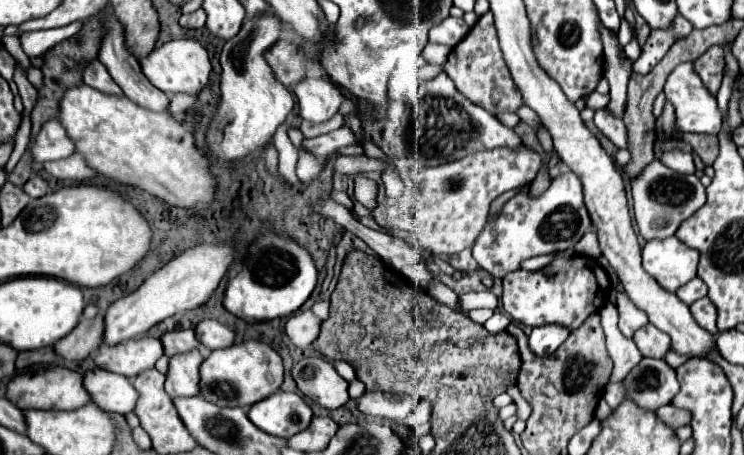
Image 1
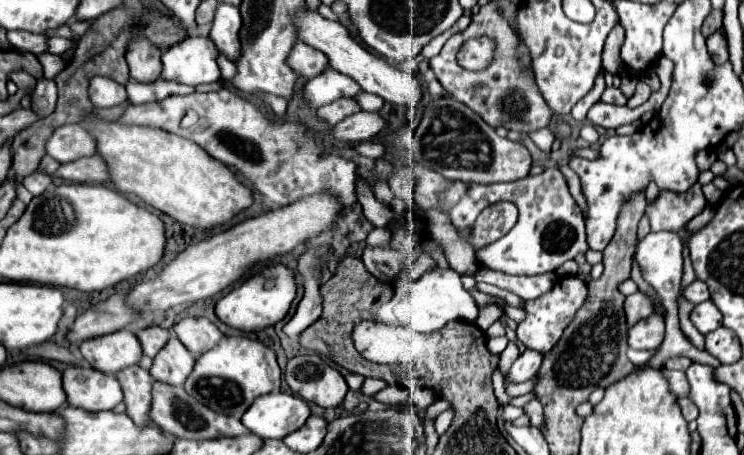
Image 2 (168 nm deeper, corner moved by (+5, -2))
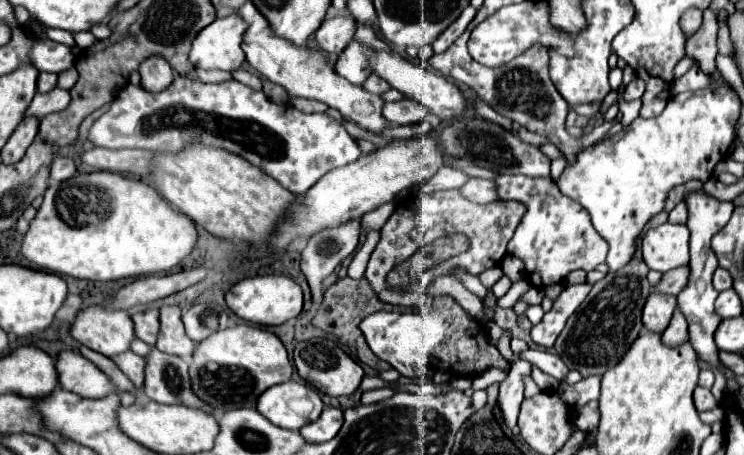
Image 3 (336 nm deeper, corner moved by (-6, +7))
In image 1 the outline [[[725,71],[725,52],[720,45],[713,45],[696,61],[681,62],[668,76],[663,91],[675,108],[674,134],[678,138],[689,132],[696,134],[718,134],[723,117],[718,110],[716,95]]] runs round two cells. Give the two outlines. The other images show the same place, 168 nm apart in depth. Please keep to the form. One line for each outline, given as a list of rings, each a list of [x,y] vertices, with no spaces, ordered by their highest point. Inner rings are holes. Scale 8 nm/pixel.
[[[713,45],[693,63],[706,88],[717,95],[725,71],[725,52],[723,47]]]
[[[693,61],[681,62],[668,76],[663,88],[666,99],[669,99],[675,108],[674,134],[678,138],[689,132],[696,134],[718,134],[721,129],[723,117],[718,110],[716,95],[706,88],[704,82],[696,72]]]

